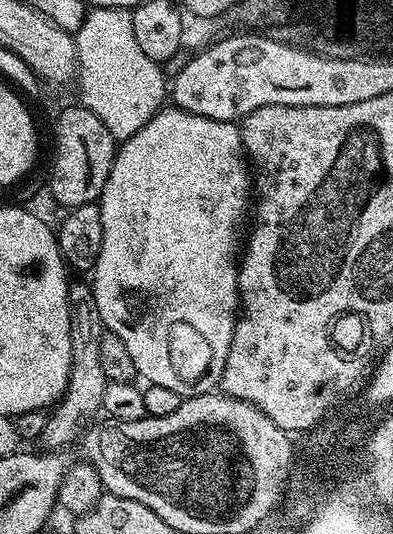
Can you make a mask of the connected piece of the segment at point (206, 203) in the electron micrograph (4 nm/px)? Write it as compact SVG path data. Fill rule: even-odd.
M178 108L159 109L149 120L149 124L145 124L145 128L141 128L141 132L137 132L131 138L122 139L121 145L116 149L115 159L113 160L113 168L109 172L109 180L105 180L105 188L103 194L99 197L97 203L101 212L101 228L103 235L101 236L101 256L97 256L97 264L93 271L93 277L90 279L92 292L96 296L98 311L101 312L101 320L104 321L106 329L114 332L117 336L121 336L121 341L125 343L125 348L129 351L129 356L133 356L133 364L135 365L135 373L140 379L144 378L144 383L152 386L160 386L161 388L169 388L173 392L177 392L183 398L196 398L198 394L210 394L223 381L223 373L225 372L225 360L229 356L229 348L233 340L233 332L235 331L235 323L237 315L240 313L239 305L239 263L241 261L241 238L239 242L239 225L243 222L243 217L249 214L249 199L253 194L253 178L249 173L249 163L243 153L243 138L239 135L239 126L234 122L218 122L212 118L205 116L197 116L193 112L185 112Z

